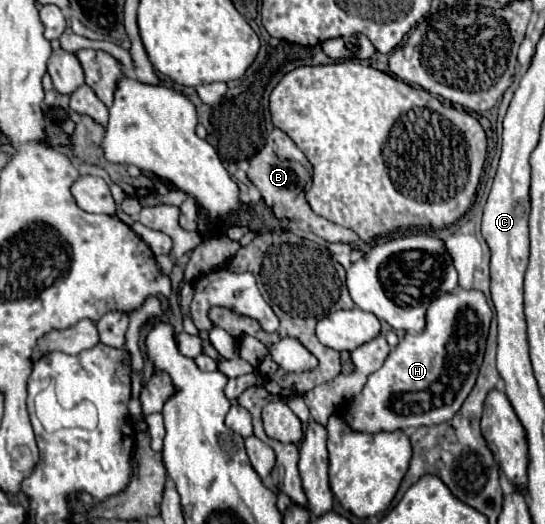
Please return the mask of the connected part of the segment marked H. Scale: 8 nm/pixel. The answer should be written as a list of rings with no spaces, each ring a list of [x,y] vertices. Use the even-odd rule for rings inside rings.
[[[459,287],[453,293],[443,293],[441,297],[437,297],[427,309],[427,325],[423,333],[403,337],[403,341],[389,353],[383,367],[369,375],[361,393],[347,403],[345,415],[341,417],[349,425],[349,429],[357,433],[379,433],[421,425],[439,425],[449,421],[461,409],[463,401],[475,385],[479,365],[483,363],[491,315],[493,311],[485,295],[477,289],[467,291]]]

